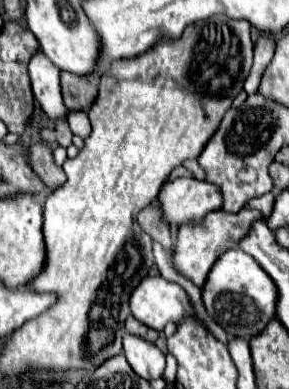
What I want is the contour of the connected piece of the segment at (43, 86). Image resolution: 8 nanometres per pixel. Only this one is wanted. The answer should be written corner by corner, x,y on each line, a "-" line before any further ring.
37,51
29,61
29,79
31,79
33,95
43,107
45,115
53,121
69,113
61,99
59,75
61,71
55,69
55,65
51,65
51,61
47,61
47,57
43,57
41,51

